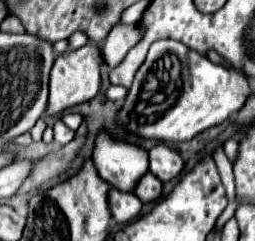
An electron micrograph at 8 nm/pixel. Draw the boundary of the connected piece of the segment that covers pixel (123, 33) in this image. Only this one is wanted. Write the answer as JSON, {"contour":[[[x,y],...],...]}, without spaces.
{"contour":[[[118,23],[114,29],[110,29],[110,33],[106,35],[104,43],[98,45],[100,55],[104,59],[104,63],[114,69],[124,55],[134,47],[134,43],[140,39],[140,27],[136,25],[122,25]]]}

